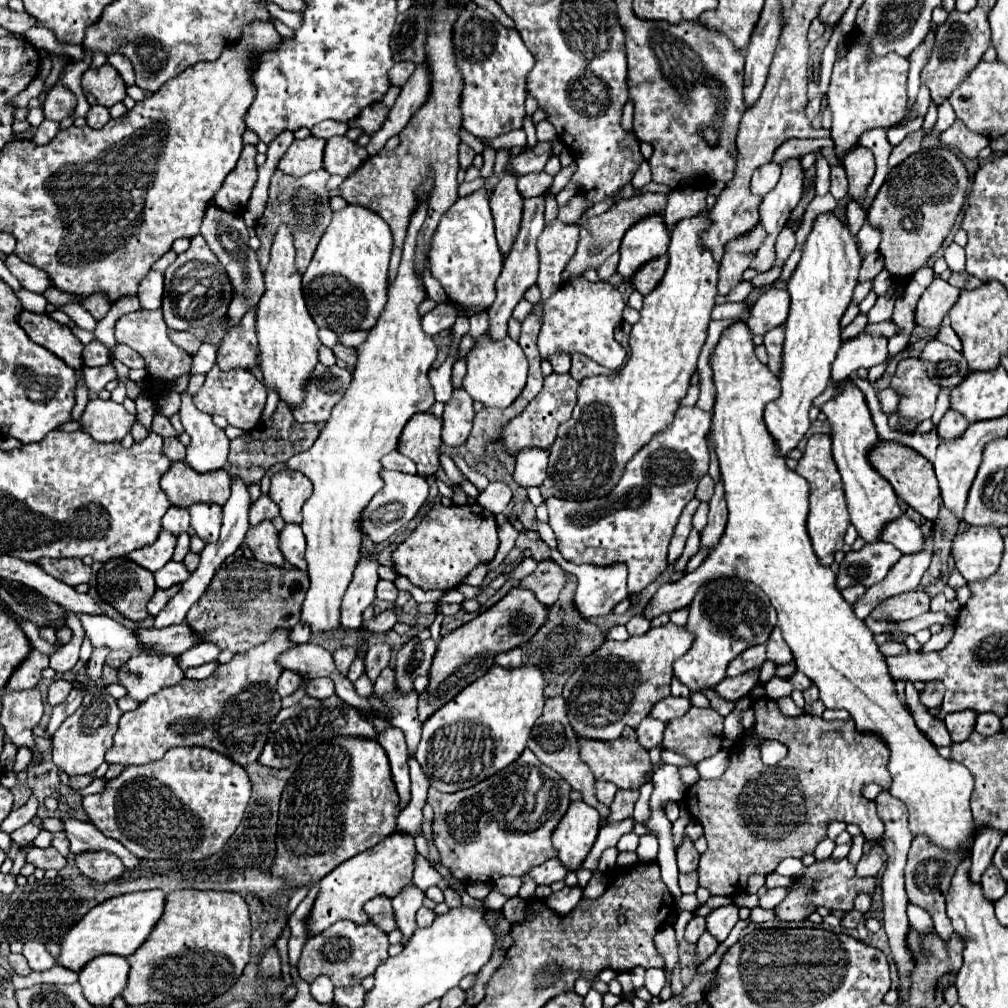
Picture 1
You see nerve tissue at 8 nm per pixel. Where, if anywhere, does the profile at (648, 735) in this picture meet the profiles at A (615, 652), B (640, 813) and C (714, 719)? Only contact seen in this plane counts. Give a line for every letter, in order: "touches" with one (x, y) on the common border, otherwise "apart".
A: touches (642, 719)
B: apart
C: touches (663, 733)

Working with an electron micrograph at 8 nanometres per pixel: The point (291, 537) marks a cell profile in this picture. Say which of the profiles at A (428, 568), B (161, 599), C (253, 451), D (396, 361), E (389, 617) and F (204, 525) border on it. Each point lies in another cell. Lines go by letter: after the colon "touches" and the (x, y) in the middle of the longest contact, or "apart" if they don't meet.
A: apart
B: apart
C: apart
D: touches (305, 546)
E: apart
F: apart

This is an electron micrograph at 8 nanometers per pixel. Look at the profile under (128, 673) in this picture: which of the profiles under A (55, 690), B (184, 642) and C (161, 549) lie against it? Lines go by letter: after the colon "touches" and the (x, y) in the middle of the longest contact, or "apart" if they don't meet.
A: apart
B: touches (167, 654)
C: apart

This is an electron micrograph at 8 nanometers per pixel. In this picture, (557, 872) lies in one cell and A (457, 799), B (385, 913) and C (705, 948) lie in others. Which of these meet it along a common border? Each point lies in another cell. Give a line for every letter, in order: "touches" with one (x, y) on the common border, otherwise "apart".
A: touches (538, 866)
B: apart
C: apart

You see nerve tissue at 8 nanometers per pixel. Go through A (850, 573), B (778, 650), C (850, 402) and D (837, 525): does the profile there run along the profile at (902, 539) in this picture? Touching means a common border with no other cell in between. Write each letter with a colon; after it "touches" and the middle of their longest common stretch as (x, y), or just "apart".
A: touches (893, 545)
B: apart
C: touches (888, 523)
D: apart

